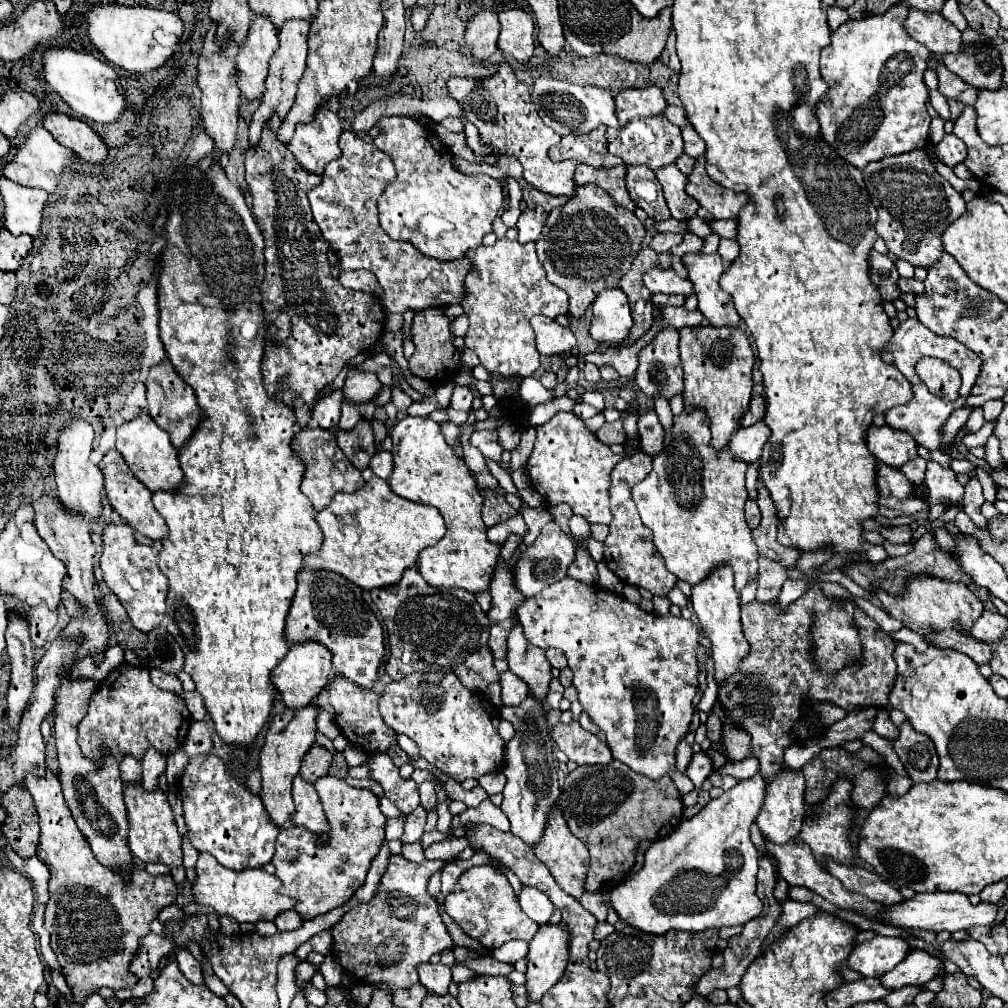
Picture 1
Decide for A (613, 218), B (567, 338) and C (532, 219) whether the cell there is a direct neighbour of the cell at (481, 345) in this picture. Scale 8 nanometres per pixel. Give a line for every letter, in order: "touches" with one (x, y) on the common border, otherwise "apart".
A: touches (547, 277)
B: touches (534, 330)
C: touches (525, 243)

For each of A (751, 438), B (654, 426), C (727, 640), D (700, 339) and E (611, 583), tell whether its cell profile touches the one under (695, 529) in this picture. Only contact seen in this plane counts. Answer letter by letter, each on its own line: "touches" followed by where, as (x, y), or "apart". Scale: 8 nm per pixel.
A: touches (735, 458)
B: touches (662, 445)
C: touches (714, 571)
D: touches (709, 428)
E: apart

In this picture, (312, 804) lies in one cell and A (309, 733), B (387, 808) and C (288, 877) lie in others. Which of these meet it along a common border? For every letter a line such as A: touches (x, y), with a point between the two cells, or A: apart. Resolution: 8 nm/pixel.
A: touches (292, 797)
B: apart
C: touches (325, 816)

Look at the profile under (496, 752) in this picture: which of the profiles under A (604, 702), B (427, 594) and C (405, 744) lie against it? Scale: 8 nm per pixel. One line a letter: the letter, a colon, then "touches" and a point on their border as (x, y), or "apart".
A: apart
B: touches (442, 672)
C: touches (413, 742)

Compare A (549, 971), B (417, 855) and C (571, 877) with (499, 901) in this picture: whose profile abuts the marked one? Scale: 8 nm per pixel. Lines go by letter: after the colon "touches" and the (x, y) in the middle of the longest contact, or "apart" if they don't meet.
A: touches (535, 934)
B: apart
C: apart

